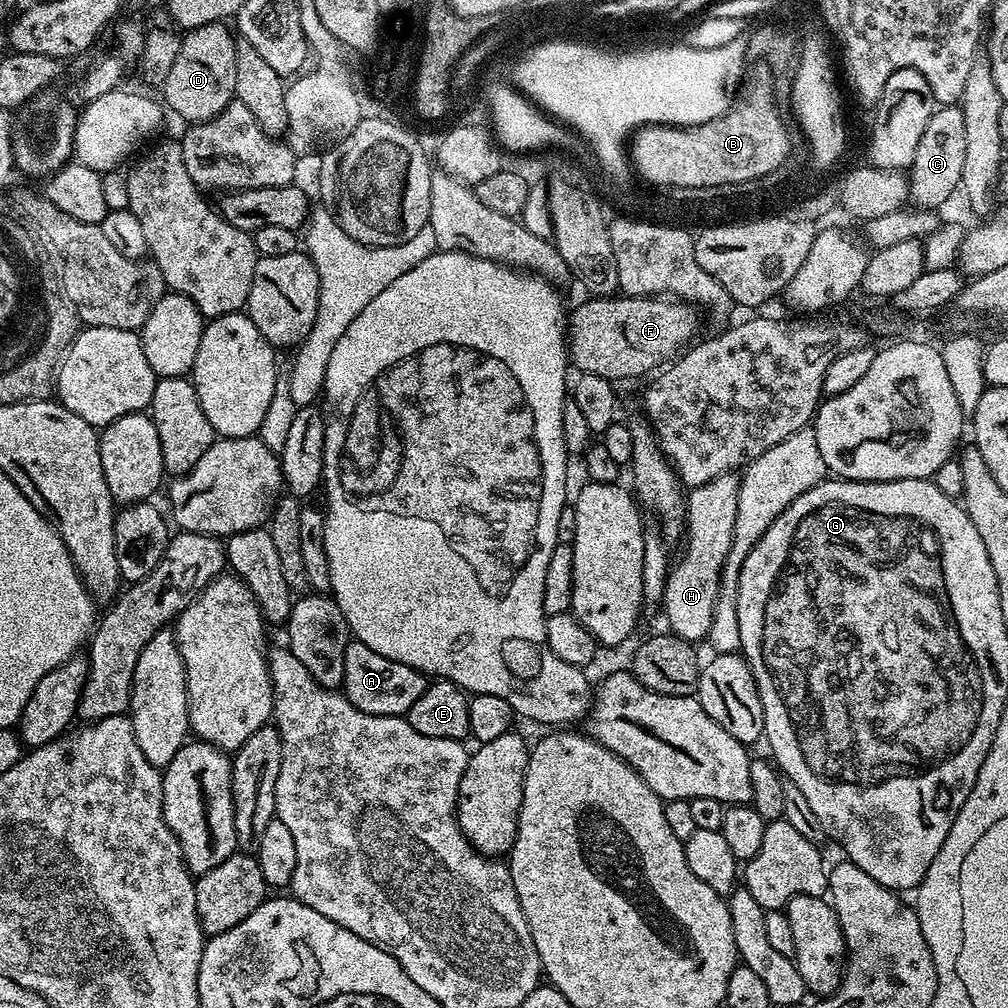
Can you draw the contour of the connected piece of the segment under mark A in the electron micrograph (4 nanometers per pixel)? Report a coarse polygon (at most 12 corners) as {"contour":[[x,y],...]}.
{"contour":[[349,639],[342,691],[359,712],[407,717],[430,680]]}

